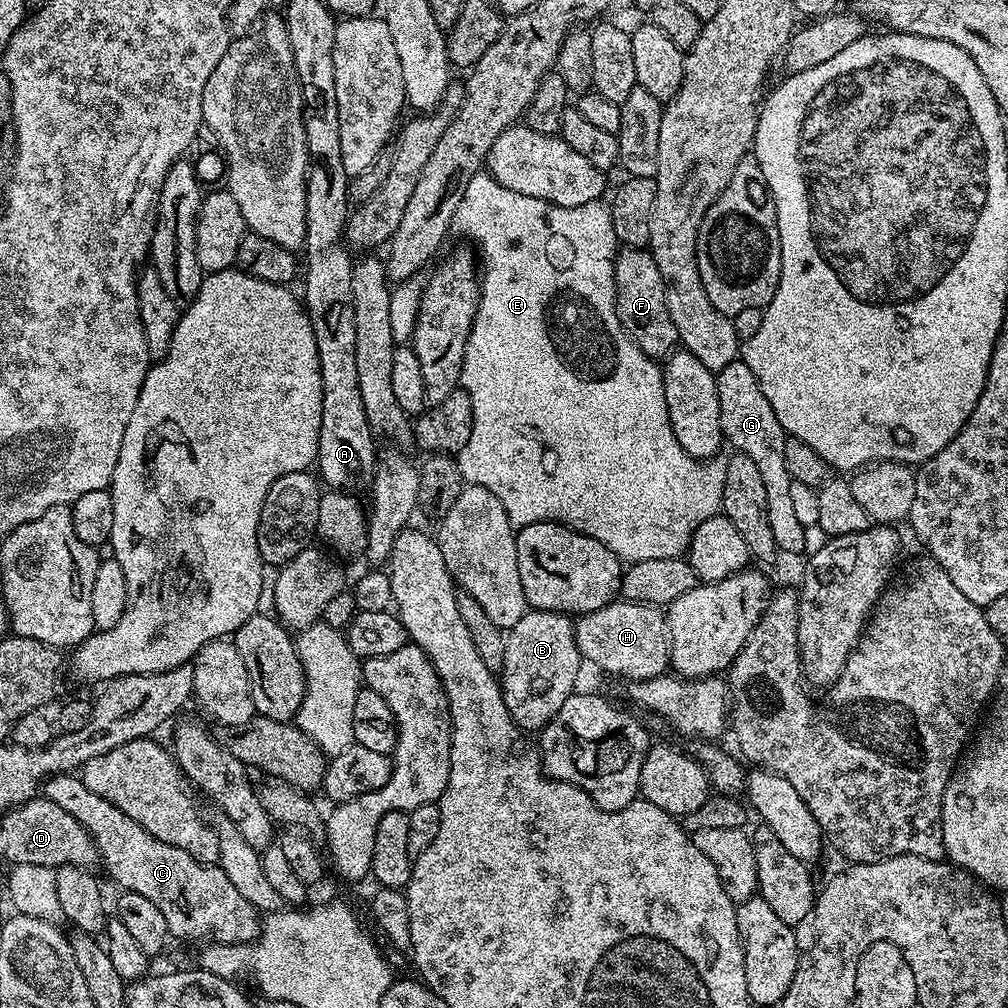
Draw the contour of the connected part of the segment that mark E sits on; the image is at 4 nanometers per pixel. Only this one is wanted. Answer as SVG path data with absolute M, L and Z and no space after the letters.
M484 170L470 178L470 186L466 186L466 194L462 194L462 202L452 219L452 226L457 233L460 231L462 235L469 236L480 247L484 268L482 264L482 275L479 277L480 301L460 371L460 388L470 398L472 407L472 429L470 442L462 446L455 462L461 481L465 485L473 484L490 490L490 494L502 502L502 510L506 510L510 522L517 529L534 522L564 524L590 538L598 538L598 542L602 542L602 546L606 546L606 550L613 552L625 565L650 562L650 558L683 557L687 553L688 543L692 541L692 535L702 526L702 522L721 511L726 463L720 458L696 460L686 454L686 450L678 446L678 438L674 438L666 410L661 365L653 357L638 350L638 346L624 333L618 322L614 282L618 241L614 234L611 207L604 206L601 212L600 207L599 203L595 203L563 208L542 198L514 194L514 190L506 190L506 186L499 184Z

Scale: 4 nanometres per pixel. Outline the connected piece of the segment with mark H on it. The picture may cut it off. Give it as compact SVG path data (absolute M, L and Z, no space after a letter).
M617 598L593 612L575 617L576 645L581 657L597 664L612 676L621 676L624 682L649 680L669 671L668 621L665 613L654 604L632 604Z

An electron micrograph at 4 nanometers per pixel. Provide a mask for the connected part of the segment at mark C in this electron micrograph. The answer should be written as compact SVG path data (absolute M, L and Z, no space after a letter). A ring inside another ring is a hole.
M79 775L52 776L42 785L42 796L43 799L62 806L66 814L72 814L82 824L92 835L92 841L100 855L100 864L108 867L113 882L121 884L119 887L125 892L142 894L142 898L154 902L162 918L166 918L166 926L175 939L177 936L180 940L208 940L204 942L212 944L252 944L259 937L261 913L250 902L246 902L242 894L238 894L238 889L231 884L230 878L226 878L219 864L203 864L190 858L186 850L178 850L178 846L170 846L170 842L154 838L154 834L142 830L134 818L126 818L118 806L106 802L106 798L98 798L98 794L86 787Z

